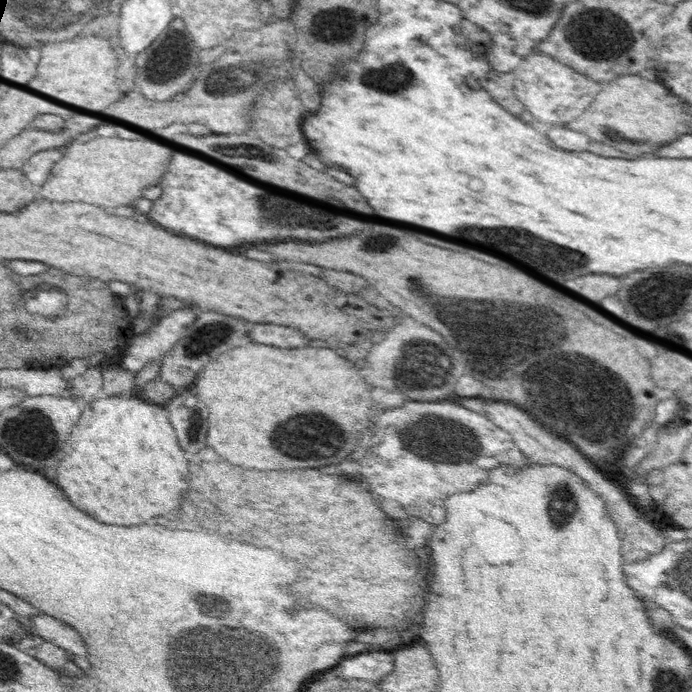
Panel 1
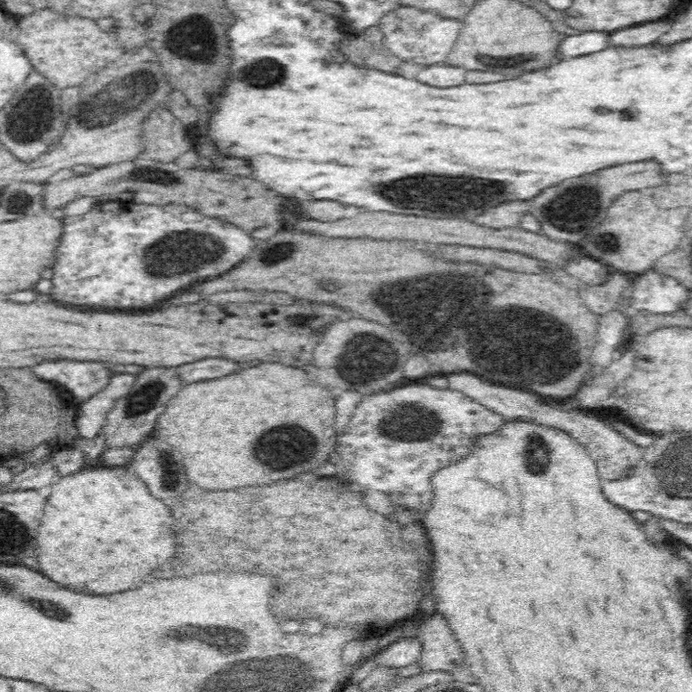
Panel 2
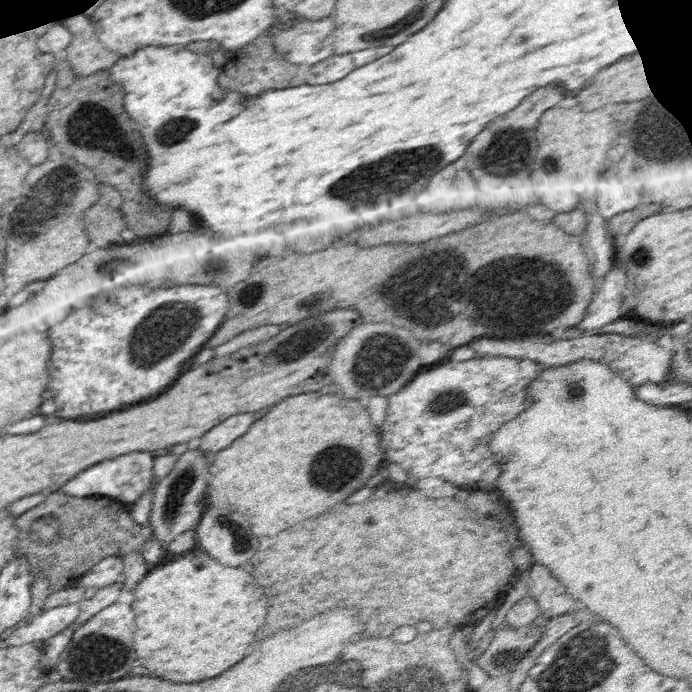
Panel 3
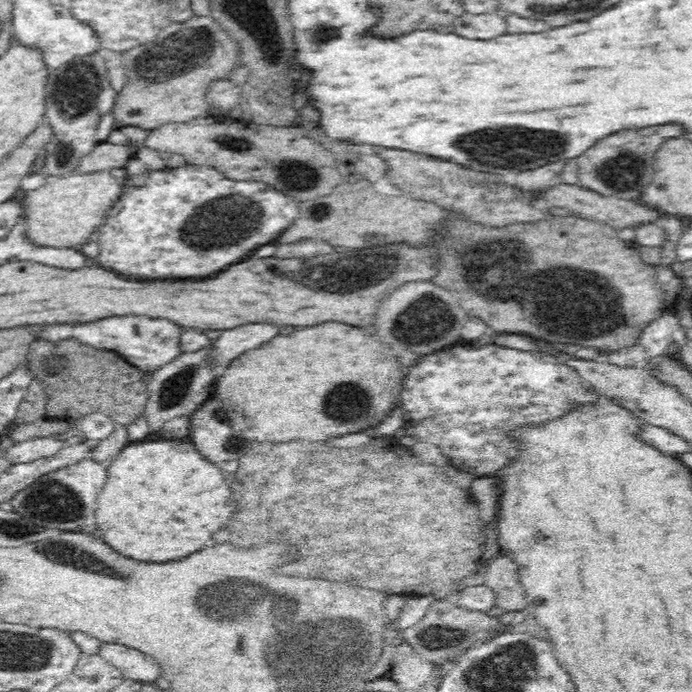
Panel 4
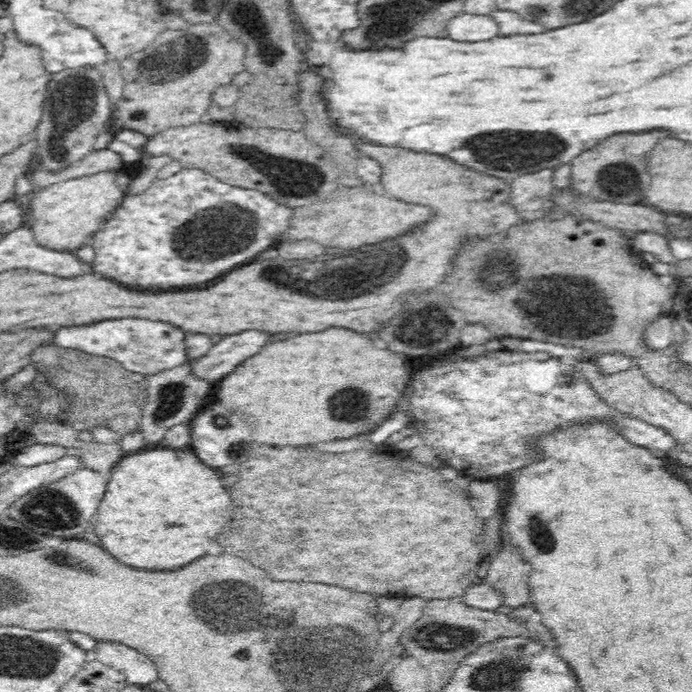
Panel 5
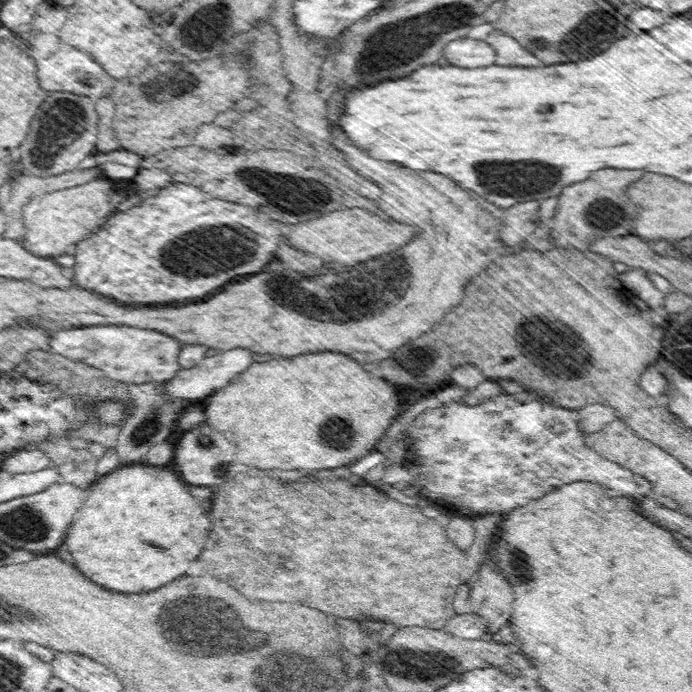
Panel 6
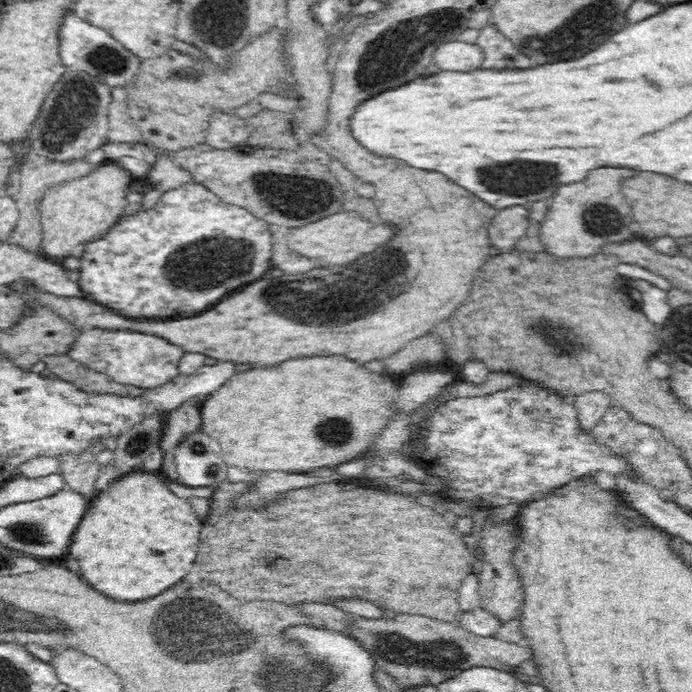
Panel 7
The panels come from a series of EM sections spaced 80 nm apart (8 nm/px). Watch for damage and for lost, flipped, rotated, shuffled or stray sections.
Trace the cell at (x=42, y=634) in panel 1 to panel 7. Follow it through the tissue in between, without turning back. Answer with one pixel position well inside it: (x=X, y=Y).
(x=86, y=675)

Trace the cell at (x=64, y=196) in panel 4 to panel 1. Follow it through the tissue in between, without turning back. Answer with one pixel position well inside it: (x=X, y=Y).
(x=106, y=171)

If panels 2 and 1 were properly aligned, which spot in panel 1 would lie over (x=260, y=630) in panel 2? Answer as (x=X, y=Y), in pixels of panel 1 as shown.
(x=242, y=602)

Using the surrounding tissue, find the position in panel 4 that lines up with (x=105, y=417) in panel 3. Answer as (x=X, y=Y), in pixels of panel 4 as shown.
(x=142, y=278)

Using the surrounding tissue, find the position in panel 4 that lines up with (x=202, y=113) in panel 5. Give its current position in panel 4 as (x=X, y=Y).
(x=207, y=108)

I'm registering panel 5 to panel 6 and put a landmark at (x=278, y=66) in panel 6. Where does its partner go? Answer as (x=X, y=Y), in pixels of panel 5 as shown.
(x=285, y=34)

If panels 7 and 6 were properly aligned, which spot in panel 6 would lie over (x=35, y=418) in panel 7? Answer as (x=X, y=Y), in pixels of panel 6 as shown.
(x=28, y=416)

